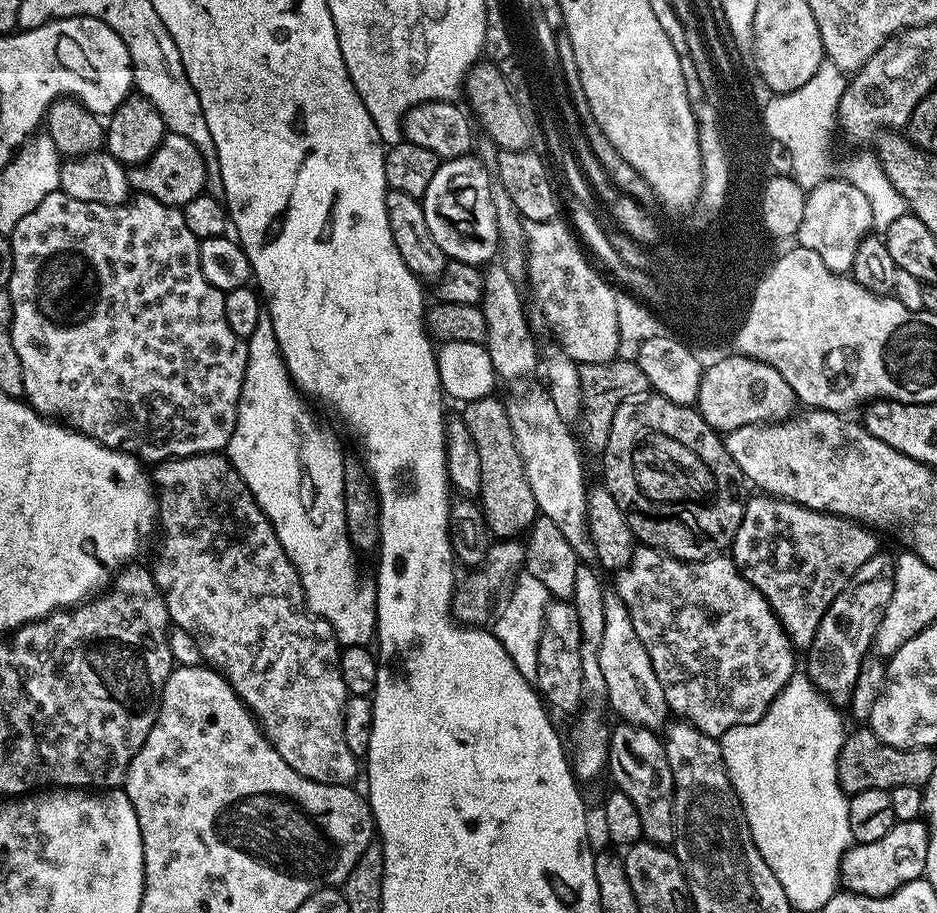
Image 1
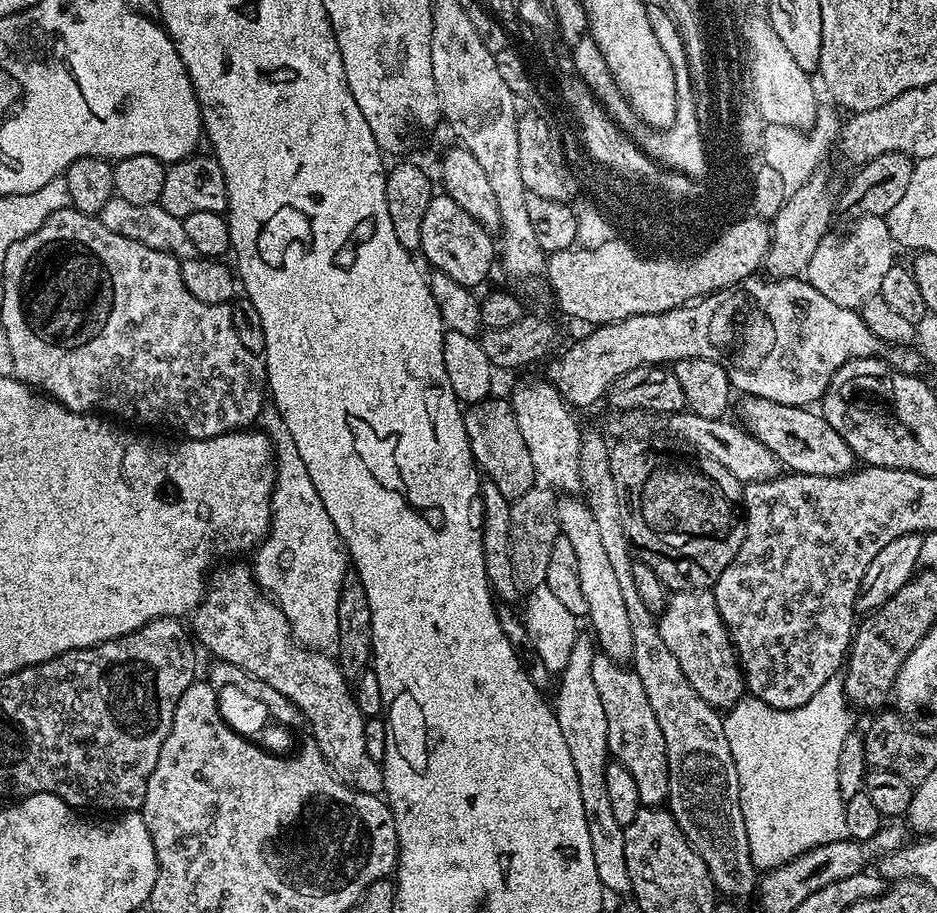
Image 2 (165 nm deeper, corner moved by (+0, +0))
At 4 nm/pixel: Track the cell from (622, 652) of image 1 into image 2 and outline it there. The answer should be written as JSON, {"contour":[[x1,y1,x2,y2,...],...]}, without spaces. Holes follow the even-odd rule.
{"contour":[[564,494,557,499,556,513,560,523,560,531,565,538,570,541,570,546,574,550,578,561,578,578,582,581,582,595,586,598,588,607,587,623,592,623,590,629,599,651,605,656,617,662,628,662,632,659,632,639,630,638,630,618,626,618,626,602,622,599,622,586,618,586,618,578,614,575,614,570,602,547,600,541,598,522,594,522,592,511,583,499,577,498,572,494]]}

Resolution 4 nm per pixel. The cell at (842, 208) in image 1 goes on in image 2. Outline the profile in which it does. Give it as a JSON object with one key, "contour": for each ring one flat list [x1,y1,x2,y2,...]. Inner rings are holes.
{"contour":[[860,216,855,223,845,236,821,241,810,258,806,279,814,286,814,290,818,290,818,294,826,294,826,298,830,298,830,302,835,302,837,306,859,309,869,297,879,293,882,278,894,263,894,241,885,217]]}

